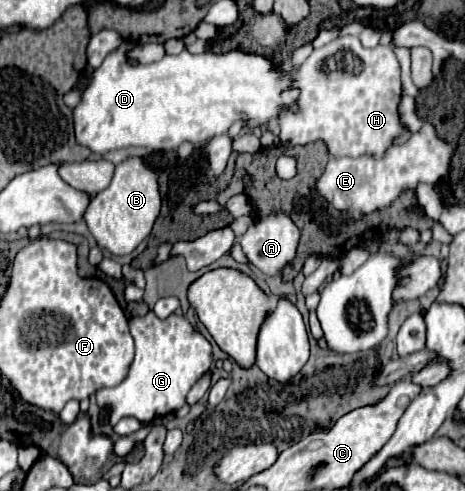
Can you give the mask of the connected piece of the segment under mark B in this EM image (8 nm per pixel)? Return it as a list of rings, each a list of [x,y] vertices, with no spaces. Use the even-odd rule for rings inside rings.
[[[133,157],[125,163],[119,163],[111,185],[91,199],[91,205],[85,213],[85,223],[101,249],[107,249],[113,255],[127,255],[149,237],[159,209],[161,195],[157,174],[142,159]]]

